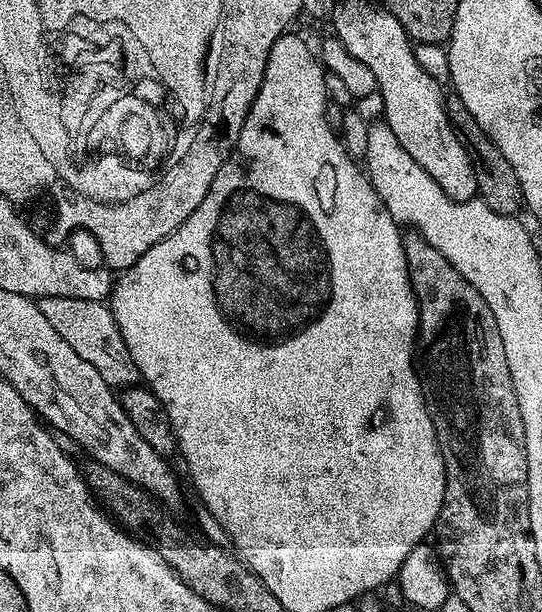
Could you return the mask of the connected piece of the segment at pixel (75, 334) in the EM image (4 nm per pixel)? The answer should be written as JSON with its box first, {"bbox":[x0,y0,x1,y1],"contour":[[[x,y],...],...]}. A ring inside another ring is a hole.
{"bbox":[37,296,139,388],"contour":[[[48,296],[37,299],[40,312],[44,312],[44,320],[56,328],[57,334],[80,356],[80,360],[88,360],[96,372],[111,388],[125,388],[139,381],[138,369],[124,344],[124,336],[120,336],[120,328],[112,316],[106,302],[92,300],[72,300],[68,296]]]}

